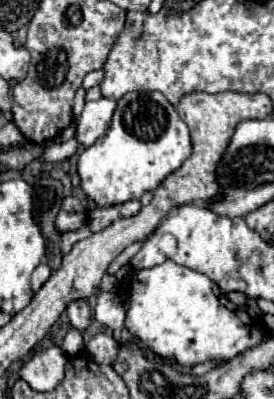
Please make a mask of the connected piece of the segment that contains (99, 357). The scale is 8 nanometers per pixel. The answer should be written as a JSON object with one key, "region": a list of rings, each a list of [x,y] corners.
{"region":[[[102,332],[90,340],[90,348],[86,348],[86,352],[98,364],[112,364],[116,360],[116,354],[118,354],[118,344],[108,332]]]}

